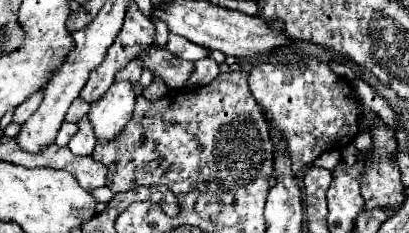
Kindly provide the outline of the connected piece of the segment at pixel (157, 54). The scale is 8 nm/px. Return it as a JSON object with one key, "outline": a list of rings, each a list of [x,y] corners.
{"outline":[[[162,48],[142,50],[142,54],[138,54],[138,58],[142,62],[142,68],[146,68],[154,76],[162,78],[170,88],[186,86],[186,80],[190,78],[190,74],[194,70],[192,62],[178,60],[168,50],[162,50]]]}

